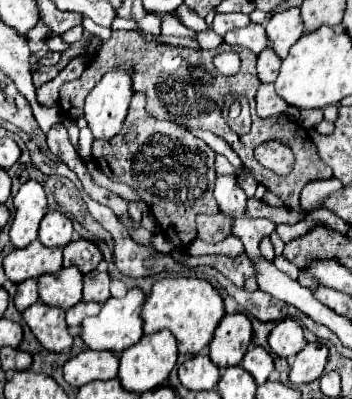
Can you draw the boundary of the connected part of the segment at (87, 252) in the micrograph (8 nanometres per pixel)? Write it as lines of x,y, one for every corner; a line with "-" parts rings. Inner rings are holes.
76,239
64,247
64,265
76,265
82,273
90,273
104,259
100,247
90,239

